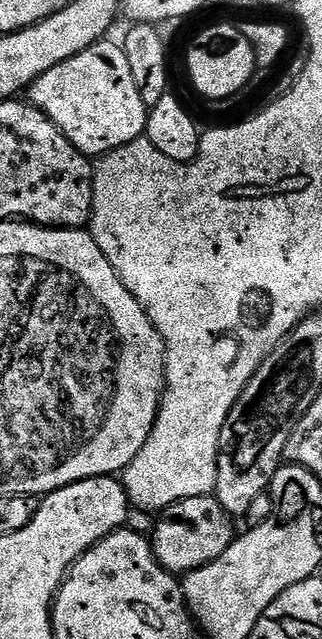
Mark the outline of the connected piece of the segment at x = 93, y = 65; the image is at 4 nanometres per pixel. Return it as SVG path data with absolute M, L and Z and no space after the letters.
M101 41L86 49L81 55L70 57L70 61L62 61L50 69L50 73L42 73L28 88L27 98L36 108L46 113L60 132L89 157L103 157L114 149L130 145L130 141L141 138L148 130L148 112L150 108L142 101L142 93L138 93L138 85L134 81L134 73L130 73L130 61L126 61L126 53L119 42Z

